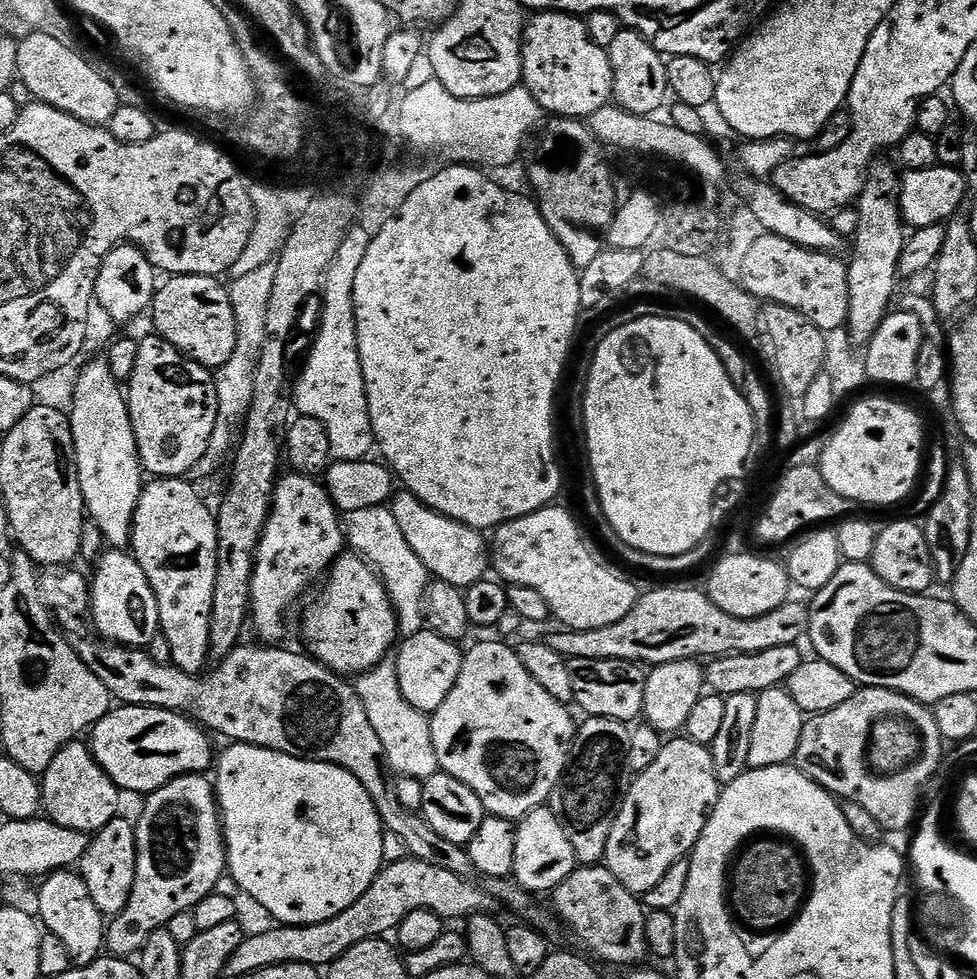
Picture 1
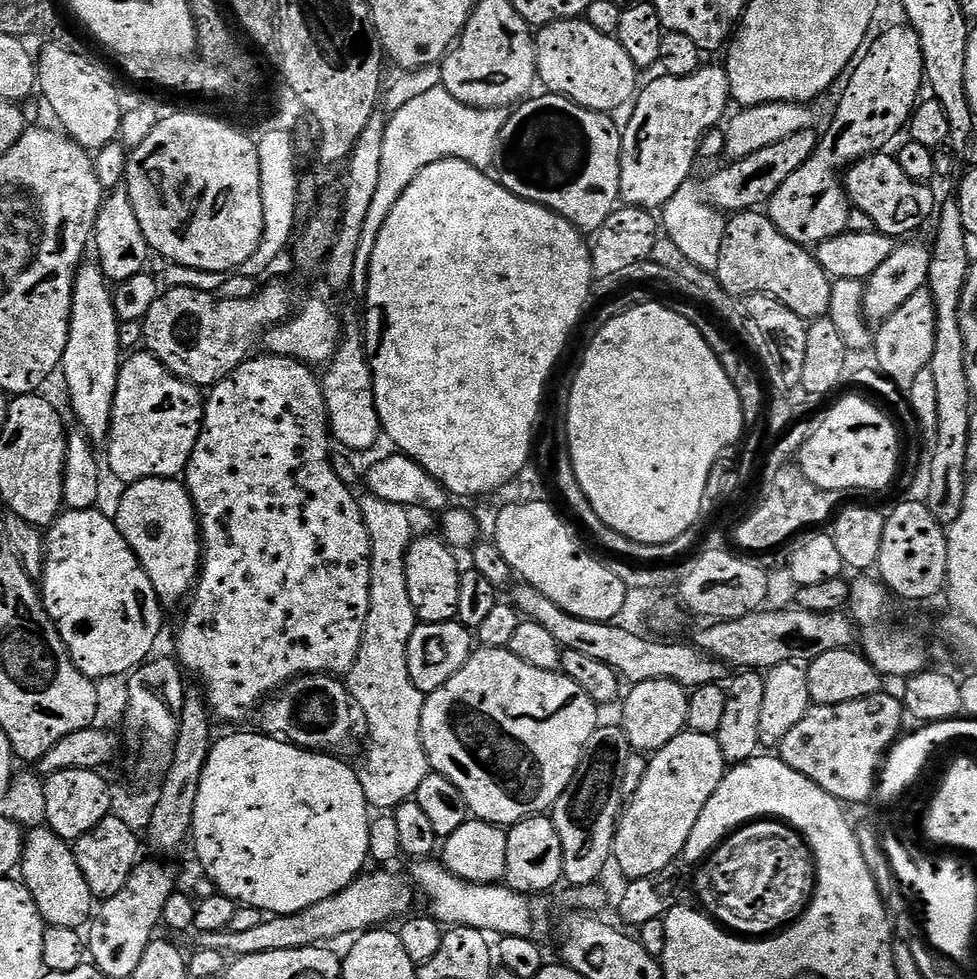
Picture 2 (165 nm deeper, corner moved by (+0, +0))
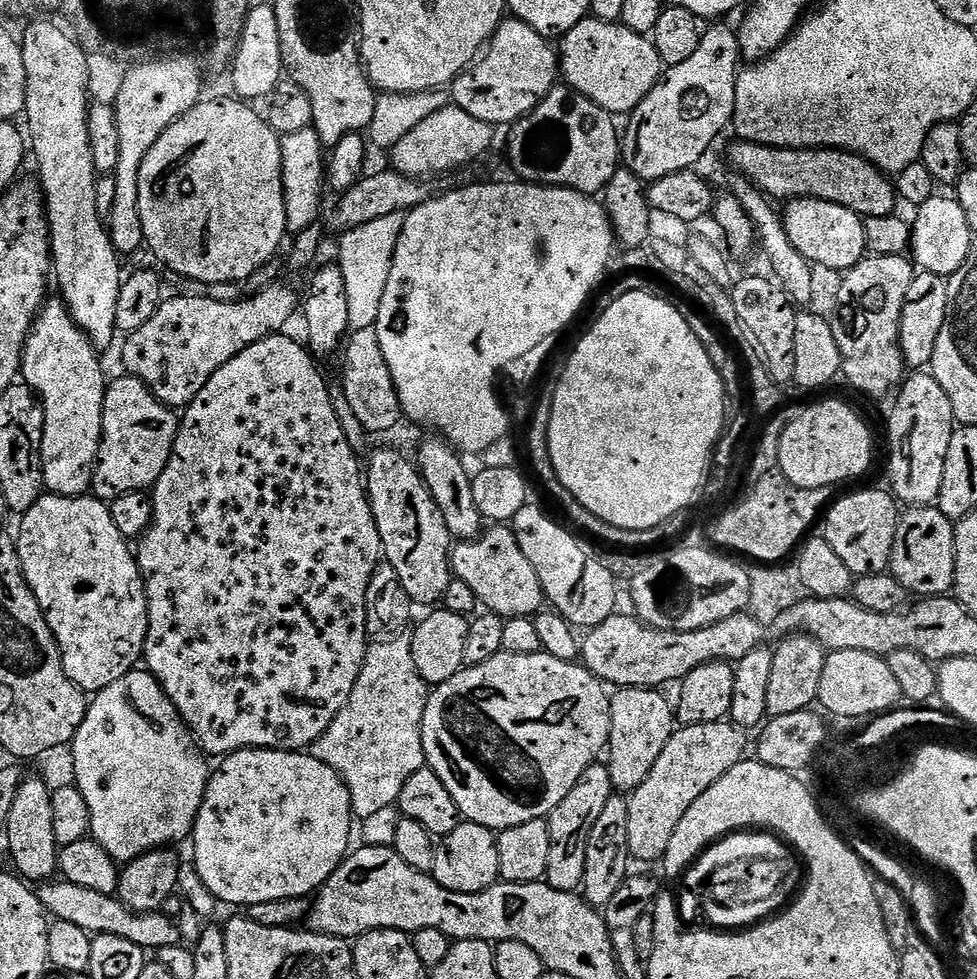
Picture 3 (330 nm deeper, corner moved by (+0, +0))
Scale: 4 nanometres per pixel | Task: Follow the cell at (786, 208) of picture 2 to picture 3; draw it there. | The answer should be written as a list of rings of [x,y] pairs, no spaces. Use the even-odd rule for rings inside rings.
[[[802,196],[787,201],[785,208],[788,209],[783,209],[782,217],[786,234],[798,254],[811,265],[830,266],[840,273],[845,273],[859,260],[864,259],[868,252],[868,243],[864,233],[864,221],[857,212],[834,202]]]

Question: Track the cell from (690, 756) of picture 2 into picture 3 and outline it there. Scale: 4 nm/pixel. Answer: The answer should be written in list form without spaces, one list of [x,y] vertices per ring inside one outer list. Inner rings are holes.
[[[727,719],[719,720],[713,724],[686,724],[677,727],[675,731],[673,731],[670,742],[666,742],[662,754],[658,754],[658,758],[654,762],[650,774],[634,789],[631,795],[627,797],[628,825],[626,826],[626,834],[628,835],[628,850],[635,859],[654,862],[654,860],[659,861],[663,858],[666,854],[666,850],[670,846],[670,838],[674,838],[674,830],[678,830],[678,822],[682,822],[682,818],[686,818],[686,810],[690,810],[690,806],[694,806],[694,802],[698,802],[698,798],[702,798],[702,794],[706,794],[706,790],[710,790],[710,786],[714,786],[714,782],[718,782],[718,778],[722,778],[736,764],[745,759],[746,752],[744,752],[744,747],[747,746],[748,740],[744,736],[747,736],[745,729],[739,728],[738,725],[729,722]]]

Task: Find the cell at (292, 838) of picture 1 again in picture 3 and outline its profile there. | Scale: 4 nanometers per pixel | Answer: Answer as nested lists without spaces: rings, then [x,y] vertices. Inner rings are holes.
[[[243,748],[241,752],[231,752],[229,756],[223,757],[219,764],[220,772],[213,771],[211,773],[204,801],[196,815],[196,827],[192,829],[190,837],[192,856],[196,859],[196,872],[200,875],[197,876],[199,883],[203,884],[208,893],[215,896],[221,905],[241,904],[241,906],[247,906],[258,902],[274,902],[282,898],[311,897],[331,878],[334,870],[338,870],[344,857],[349,855],[348,843],[351,842],[352,836],[354,840],[352,799],[340,773],[303,751],[279,752],[276,748]]]

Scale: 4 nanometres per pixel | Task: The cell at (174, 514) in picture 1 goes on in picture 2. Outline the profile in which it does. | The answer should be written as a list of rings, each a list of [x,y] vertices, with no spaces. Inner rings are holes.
[[[174,478],[140,479],[127,485],[114,519],[119,532],[147,572],[163,607],[181,604],[191,595],[203,563],[200,525],[187,485]]]

